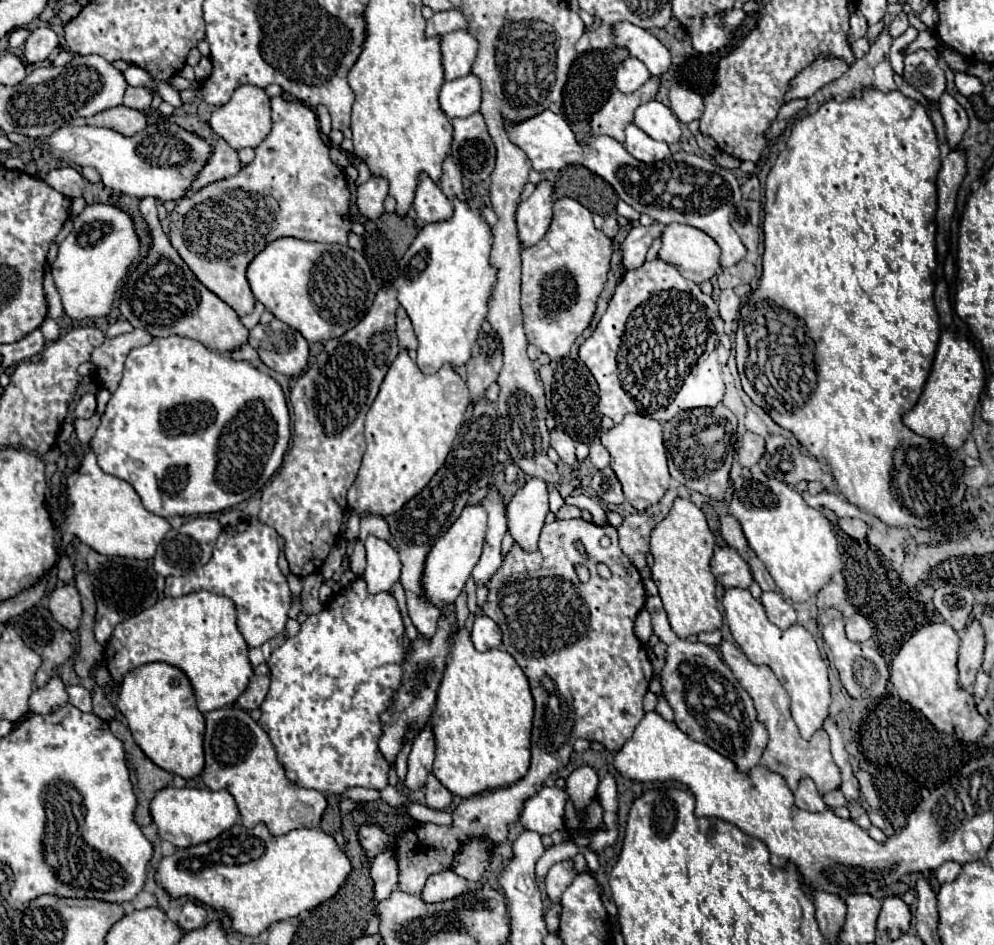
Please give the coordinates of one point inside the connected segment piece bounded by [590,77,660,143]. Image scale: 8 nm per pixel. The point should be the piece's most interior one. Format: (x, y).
(611, 120)

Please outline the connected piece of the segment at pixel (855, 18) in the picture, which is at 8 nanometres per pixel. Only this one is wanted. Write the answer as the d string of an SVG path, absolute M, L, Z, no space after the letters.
M856 11L850 19L850 35L852 39L860 39L860 37L866 37L868 33L868 21L864 19L864 15L860 15L860 11Z

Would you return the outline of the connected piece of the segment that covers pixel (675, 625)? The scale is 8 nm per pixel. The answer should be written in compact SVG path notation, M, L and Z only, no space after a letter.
M678 497L668 513L650 535L650 553L654 557L652 581L658 587L658 595L668 613L670 627L680 639L698 635L702 631L714 631L722 625L722 613L716 601L716 581L710 573L710 557L714 549L714 535L708 529L704 513L688 499Z

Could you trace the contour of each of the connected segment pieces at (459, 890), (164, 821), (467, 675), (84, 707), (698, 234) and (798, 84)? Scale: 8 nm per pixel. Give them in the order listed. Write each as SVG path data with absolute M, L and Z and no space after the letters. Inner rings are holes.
M442 871L440 875L432 875L432 879L428 879L422 891L422 899L426 903L440 903L446 899L456 899L466 891L468 891L468 881L464 877L456 875L454 871Z
M164 787L154 795L150 803L150 815L158 825L160 839L170 841L178 849L184 849L184 847L206 843L208 839L214 839L216 835L232 827L238 821L238 807L228 791Z
M466 591L456 599L456 631L452 637L452 655L438 689L438 701L430 717L430 727L436 739L436 761L434 777L458 797L472 797L484 791L506 787L522 779L530 767L530 731L534 701L528 687L528 679L518 663L504 649L476 651L470 641L470 631L466 629L466 619L470 617L466 605Z
M76 685L76 687L66 687L66 693L68 693L70 705L74 705L84 713L92 711L92 693L88 689L84 689L82 685Z
M670 223L664 227L658 257L696 283L712 279L720 271L720 249L714 239L700 229L682 223Z
M816 59L812 67L804 69L800 75L796 75L790 81L790 89L784 95L784 103L814 95L822 85L844 75L846 71L848 71L848 65L840 63L840 59Z

